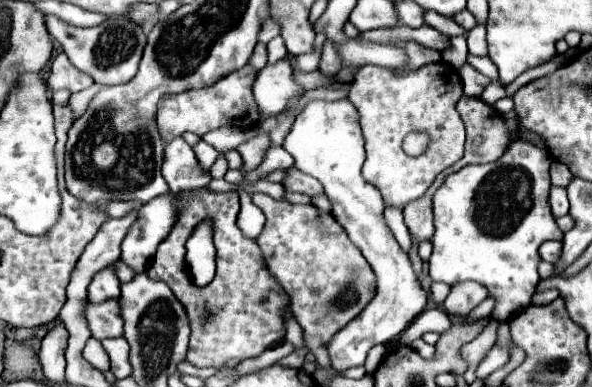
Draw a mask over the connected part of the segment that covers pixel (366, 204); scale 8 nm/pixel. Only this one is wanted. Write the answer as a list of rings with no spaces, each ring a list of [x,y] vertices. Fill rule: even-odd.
[[[312,99],[296,117],[296,123],[286,135],[282,147],[296,159],[296,169],[316,177],[322,183],[324,193],[332,203],[332,215],[346,229],[350,241],[362,251],[378,277],[376,297],[358,317],[354,317],[354,321],[338,331],[326,347],[330,365],[338,371],[364,365],[366,355],[374,345],[396,339],[408,327],[408,323],[424,311],[426,293],[412,271],[408,255],[402,253],[398,241],[384,221],[382,195],[378,195],[378,189],[362,177],[366,149],[358,109],[350,103],[350,99]]]

